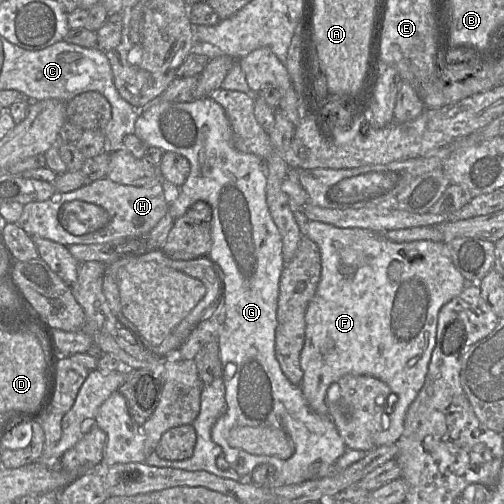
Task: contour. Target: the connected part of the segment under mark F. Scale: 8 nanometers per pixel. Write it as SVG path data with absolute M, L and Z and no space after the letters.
M308 220L304 226L300 227L300 231L303 236L307 236L318 245L321 255L321 278L317 286L316 293L309 302L305 313L305 341L300 353L300 366L303 371L303 378L300 387L303 395L314 412L323 416L328 416L326 393L328 388L333 383L336 383L341 377L345 375L367 375L383 381L391 389L391 392L395 394L395 401L389 415L389 425L387 422L388 414L384 412L383 430L374 435L373 443L374 447L393 444L399 439L404 430L404 419L408 407L414 401L424 384L431 354L436 343L439 311L443 305L457 297L462 292L465 287L465 278L454 266L444 242L417 240L397 243L387 239L383 235L384 233L377 233L363 228L338 228L327 223L310 220Z

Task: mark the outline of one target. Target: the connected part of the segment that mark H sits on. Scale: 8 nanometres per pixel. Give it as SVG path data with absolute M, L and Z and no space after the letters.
M104 177L71 192L57 193L48 200L25 204L16 223L31 236L49 239L67 247L73 244L102 244L113 240L125 243L147 236L168 211L169 203L162 180L153 185L131 186Z

